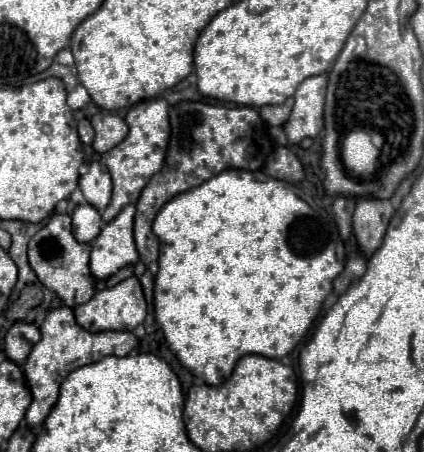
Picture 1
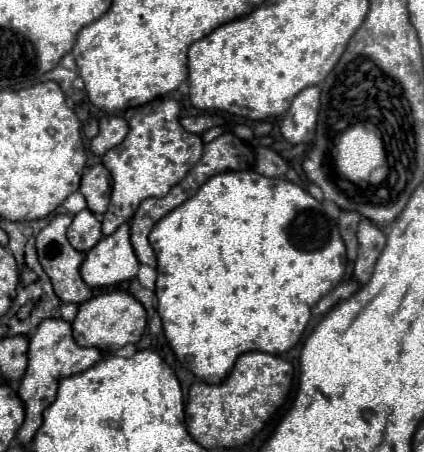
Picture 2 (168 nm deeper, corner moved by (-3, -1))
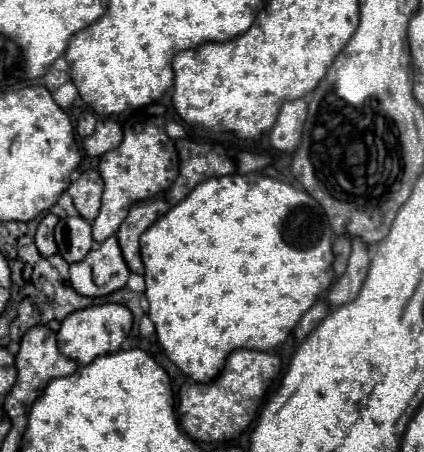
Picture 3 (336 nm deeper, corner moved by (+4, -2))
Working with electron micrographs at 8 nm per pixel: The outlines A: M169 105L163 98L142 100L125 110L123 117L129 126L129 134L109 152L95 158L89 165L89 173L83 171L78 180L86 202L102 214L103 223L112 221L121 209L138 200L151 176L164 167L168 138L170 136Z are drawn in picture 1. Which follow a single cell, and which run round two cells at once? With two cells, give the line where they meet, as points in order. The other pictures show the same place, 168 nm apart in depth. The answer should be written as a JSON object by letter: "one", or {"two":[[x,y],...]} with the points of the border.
{"A":{"two":[[98,157],[107,167],[111,179],[110,199],[102,212]]}}

